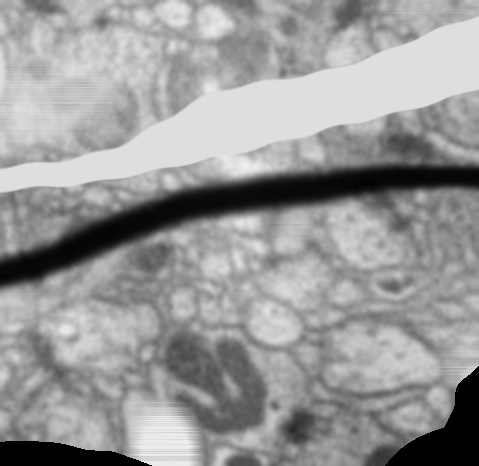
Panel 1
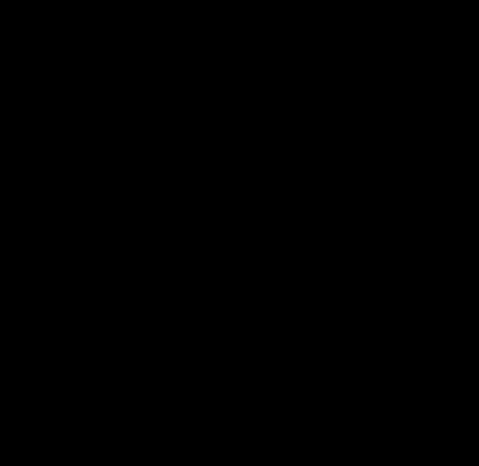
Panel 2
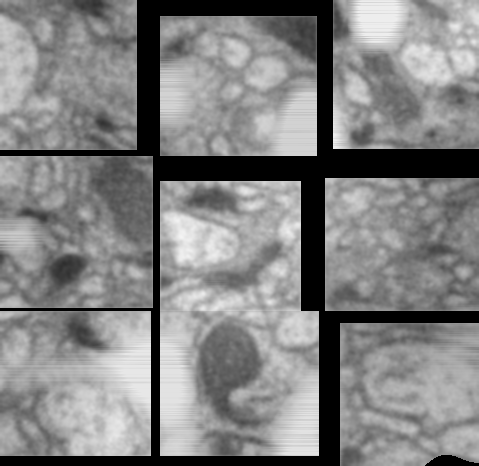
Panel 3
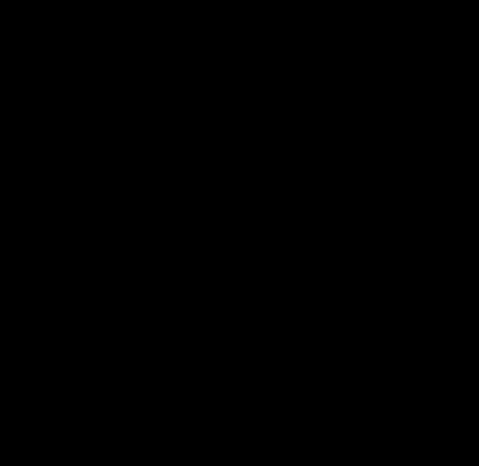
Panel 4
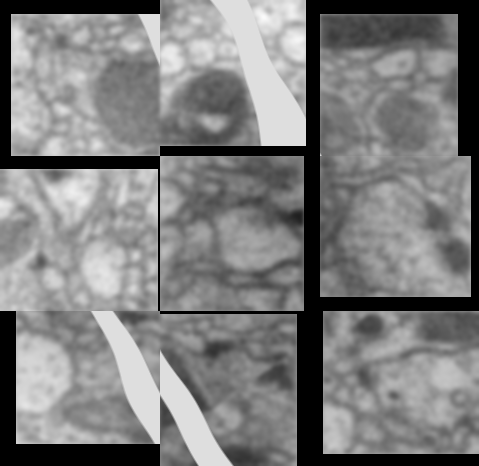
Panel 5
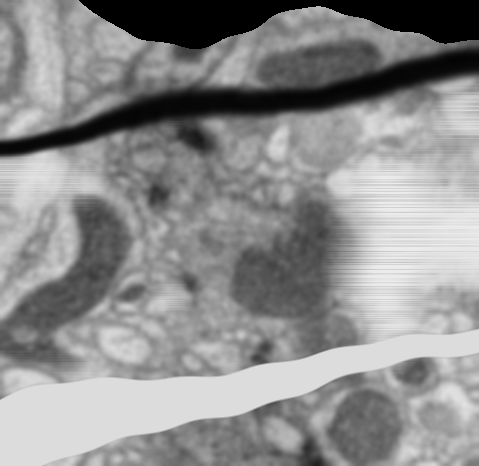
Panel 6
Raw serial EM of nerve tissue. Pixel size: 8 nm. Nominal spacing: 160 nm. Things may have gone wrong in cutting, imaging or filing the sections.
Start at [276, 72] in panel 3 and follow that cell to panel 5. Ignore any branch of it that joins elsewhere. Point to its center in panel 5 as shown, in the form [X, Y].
[441, 62]

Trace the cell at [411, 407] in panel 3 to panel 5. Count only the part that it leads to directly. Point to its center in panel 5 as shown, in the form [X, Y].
[248, 240]

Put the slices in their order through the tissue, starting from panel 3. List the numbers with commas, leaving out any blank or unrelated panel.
3, 1, 5, 6

